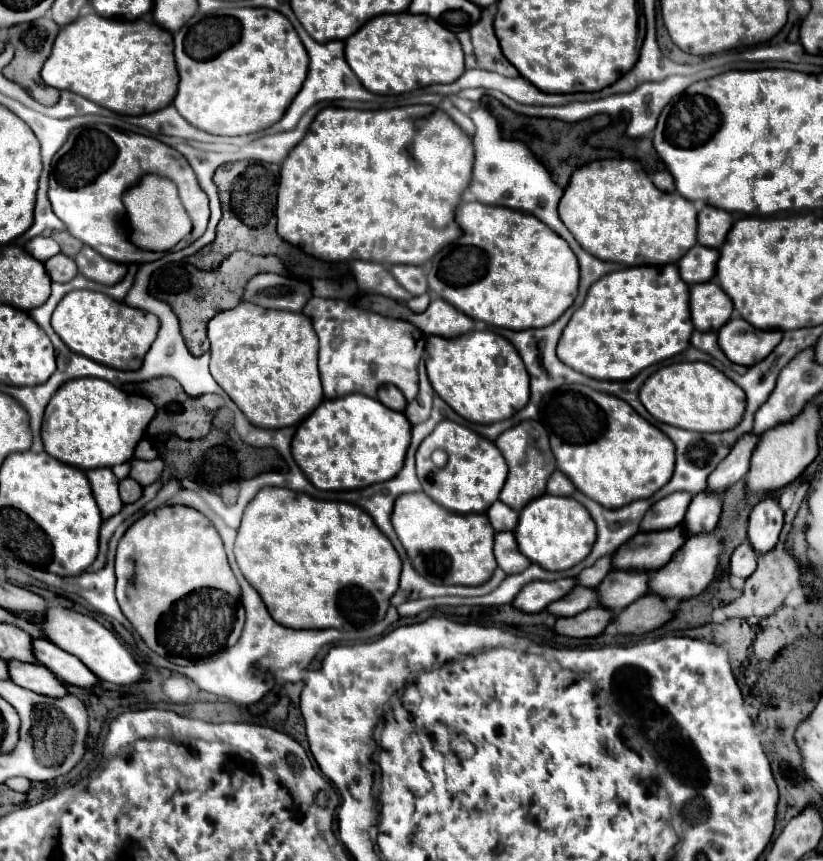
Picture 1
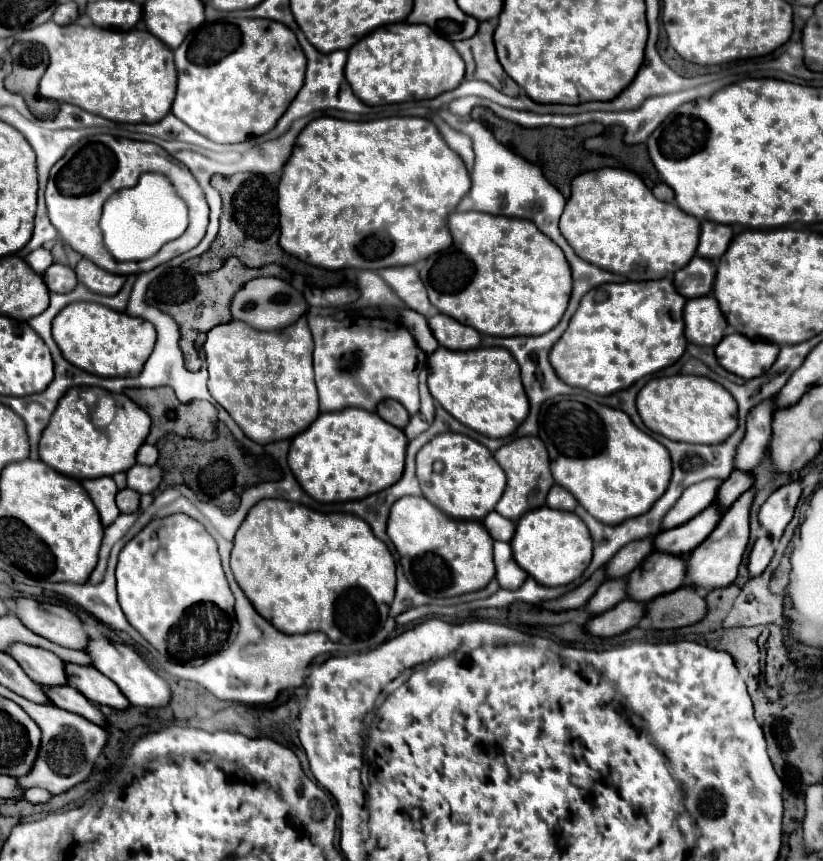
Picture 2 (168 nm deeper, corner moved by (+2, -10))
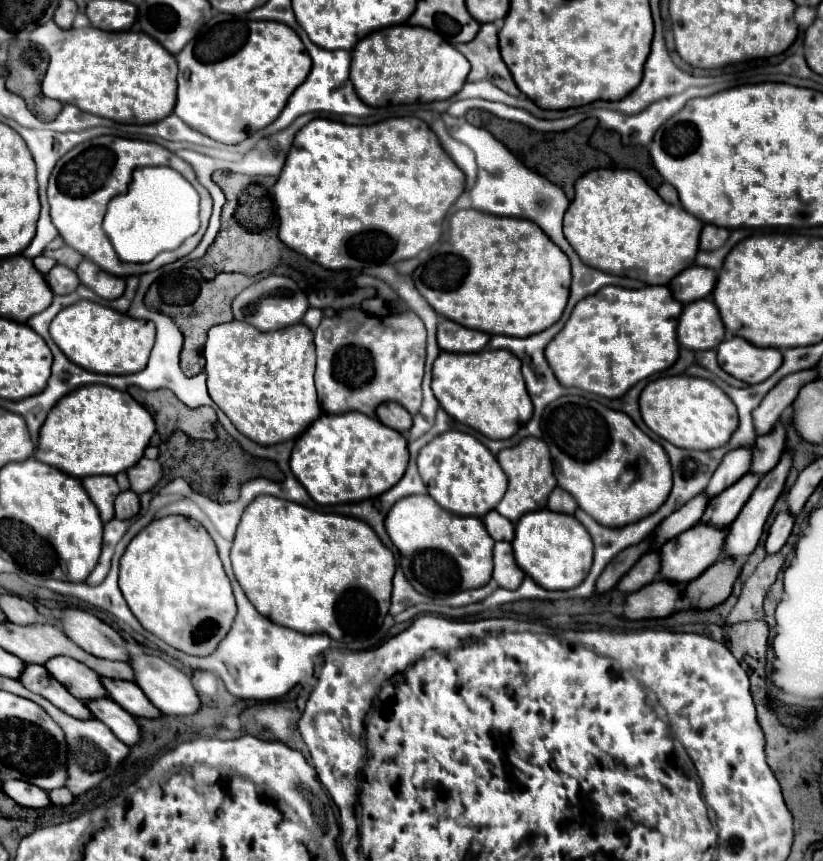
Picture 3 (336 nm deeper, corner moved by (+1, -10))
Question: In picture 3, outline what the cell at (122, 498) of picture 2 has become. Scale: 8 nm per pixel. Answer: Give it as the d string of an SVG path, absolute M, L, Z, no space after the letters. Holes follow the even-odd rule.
M127 490L115 498L115 518L117 520L129 520L137 516L137 512L139 512L139 496L135 492Z

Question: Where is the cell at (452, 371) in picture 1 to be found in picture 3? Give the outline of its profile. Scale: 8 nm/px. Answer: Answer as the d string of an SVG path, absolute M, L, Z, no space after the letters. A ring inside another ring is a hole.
M481 350L477 354L441 352L433 364L433 394L451 418L493 440L511 438L533 414L521 364L507 350Z

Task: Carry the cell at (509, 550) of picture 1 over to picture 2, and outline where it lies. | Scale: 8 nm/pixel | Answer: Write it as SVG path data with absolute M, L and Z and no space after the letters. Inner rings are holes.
M494 542L494 564L496 564L496 580L502 588L518 590L522 582L528 578L528 574L518 568L512 548L508 542Z

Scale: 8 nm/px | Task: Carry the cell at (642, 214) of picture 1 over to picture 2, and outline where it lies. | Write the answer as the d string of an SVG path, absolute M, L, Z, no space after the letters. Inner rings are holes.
M598 168L582 172L572 180L572 194L560 218L560 230L582 260L598 268L606 268L608 272L624 276L632 274L634 280L652 280L672 276L694 258L700 222L698 218L682 212L676 204L654 198L638 174L624 168Z

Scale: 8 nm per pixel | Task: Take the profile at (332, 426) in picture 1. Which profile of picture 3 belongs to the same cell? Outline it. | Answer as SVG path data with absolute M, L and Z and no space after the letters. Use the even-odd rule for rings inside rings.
M361 412L323 414L295 442L291 470L309 496L323 506L361 502L387 492L405 474L407 440L377 418Z

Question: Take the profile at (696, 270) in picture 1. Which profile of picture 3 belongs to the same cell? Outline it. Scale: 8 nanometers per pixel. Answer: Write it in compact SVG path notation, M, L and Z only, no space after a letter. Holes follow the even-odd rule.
M691 266L669 282L669 290L681 304L689 304L707 298L715 288L717 274L711 268Z

